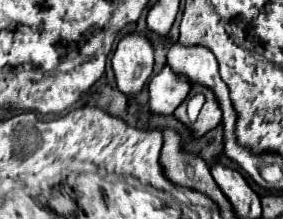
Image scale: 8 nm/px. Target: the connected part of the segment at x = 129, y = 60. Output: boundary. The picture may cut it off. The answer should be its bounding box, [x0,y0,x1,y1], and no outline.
[113,34,153,96]

